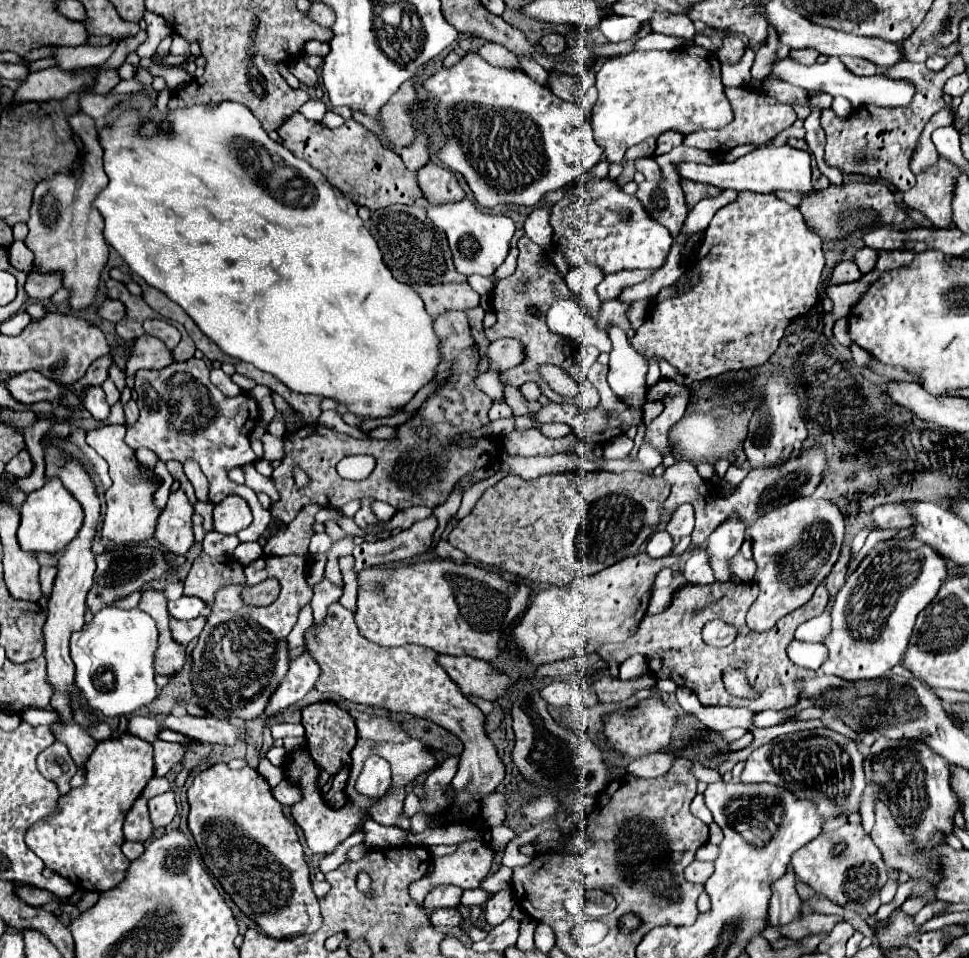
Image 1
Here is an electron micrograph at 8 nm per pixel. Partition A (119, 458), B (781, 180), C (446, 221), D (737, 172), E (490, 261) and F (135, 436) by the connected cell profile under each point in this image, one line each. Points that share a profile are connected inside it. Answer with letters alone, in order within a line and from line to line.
A
B D
C E
F

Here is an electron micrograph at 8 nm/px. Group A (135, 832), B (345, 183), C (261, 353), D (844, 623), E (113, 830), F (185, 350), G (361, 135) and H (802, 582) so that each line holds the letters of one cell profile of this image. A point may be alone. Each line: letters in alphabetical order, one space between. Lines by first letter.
A
B G
C
D
E
F
H

